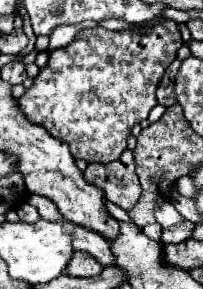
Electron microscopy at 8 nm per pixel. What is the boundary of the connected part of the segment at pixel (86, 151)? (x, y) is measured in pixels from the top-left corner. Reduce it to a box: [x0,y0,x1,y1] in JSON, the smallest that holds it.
[17,20,181,164]

